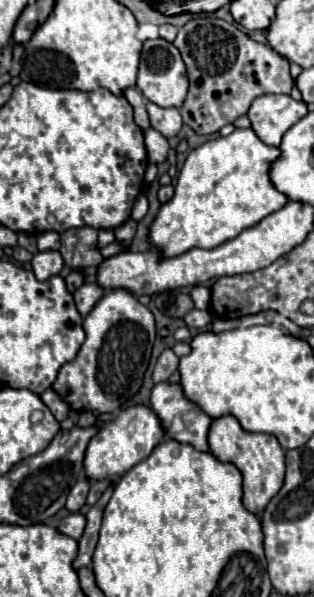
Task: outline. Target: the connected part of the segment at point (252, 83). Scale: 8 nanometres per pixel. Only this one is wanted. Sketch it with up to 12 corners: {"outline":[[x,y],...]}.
{"outline":[[215,16],[173,40],[187,66],[183,122],[219,132],[263,94],[289,60]]}

